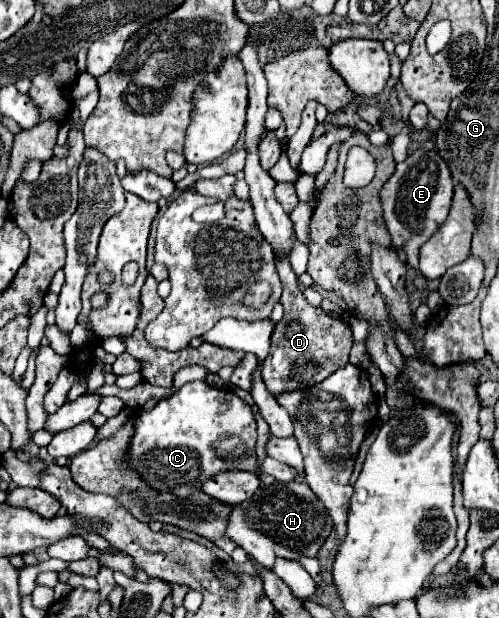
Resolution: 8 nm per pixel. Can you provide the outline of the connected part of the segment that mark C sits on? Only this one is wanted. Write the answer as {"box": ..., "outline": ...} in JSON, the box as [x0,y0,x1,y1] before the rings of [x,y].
{"box":[128,381,296,497],"outline":[[[192,381],[180,387],[180,391],[156,404],[152,411],[139,409],[134,418],[134,439],[130,441],[128,451],[128,463],[158,491],[164,493],[176,493],[178,497],[190,497],[196,489],[202,487],[202,483],[228,469],[242,469],[242,471],[256,471],[262,467],[264,473],[272,475],[278,481],[292,481],[296,477],[296,469],[290,469],[284,463],[278,463],[276,459],[266,457],[262,463],[256,459],[256,419],[252,413],[252,407],[240,399],[234,391],[222,391],[206,381]]]}

